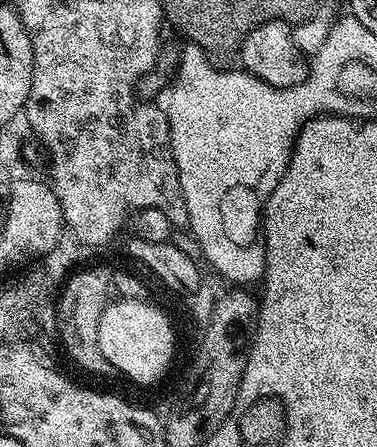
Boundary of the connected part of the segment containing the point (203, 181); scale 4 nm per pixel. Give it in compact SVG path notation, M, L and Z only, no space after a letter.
M186 45L185 55L181 58L181 67L177 70L177 79L173 82L173 87L169 90L169 103L164 103L163 109L166 118L169 119L169 135L173 145L173 159L177 162L177 175L181 181L181 191L183 200L187 208L189 224L188 233L193 233L193 238L197 241L197 246L201 249L201 254L213 265L213 270L217 274L222 274L233 284L249 284L262 277L265 272L265 244L263 238L263 215L265 204L269 201L271 192L279 184L279 180L285 175L285 170L289 166L289 157L293 155L293 148L297 144L297 136L301 133L301 110L293 110L293 86L291 88L279 88L272 86L256 78L252 72L244 69L220 70L220 65L214 64L207 57L204 50L197 45Z

